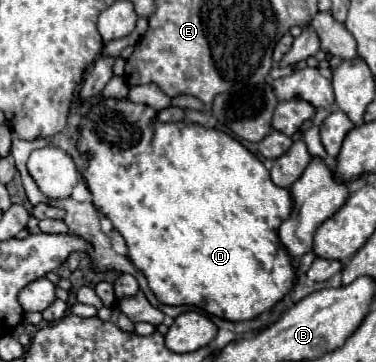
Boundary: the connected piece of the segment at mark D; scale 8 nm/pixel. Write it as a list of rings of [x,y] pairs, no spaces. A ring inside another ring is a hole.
[[[125,98],[123,100],[99,100],[99,104],[95,104],[85,118],[77,148],[89,156],[85,180],[87,180],[87,188],[93,194],[93,204],[103,210],[103,214],[113,222],[113,228],[125,238],[127,248],[129,248],[127,256],[147,276],[149,288],[155,292],[155,296],[161,304],[197,306],[203,312],[213,314],[217,318],[227,318],[231,322],[239,322],[239,320],[253,320],[259,314],[273,310],[273,306],[293,290],[295,264],[277,234],[281,222],[291,216],[291,210],[293,210],[291,192],[275,186],[269,178],[269,170],[259,162],[259,158],[255,154],[251,154],[241,142],[231,138],[229,134],[217,132],[217,130],[207,130],[203,126],[187,124],[187,122],[159,122],[159,120],[155,120],[155,110],[151,110],[149,106],[143,106],[143,104],[133,104],[131,100],[125,100]]]

